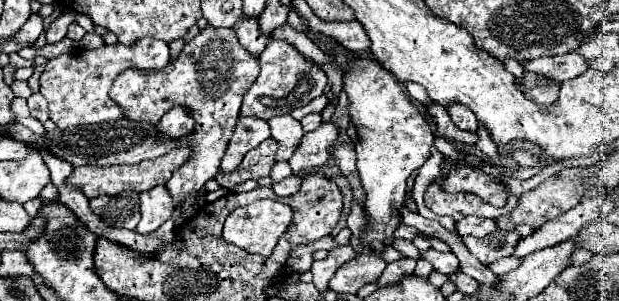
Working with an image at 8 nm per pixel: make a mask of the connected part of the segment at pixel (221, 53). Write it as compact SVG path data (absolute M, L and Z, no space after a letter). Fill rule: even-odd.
M207 25L197 37L185 43L183 51L175 59L169 59L163 71L129 69L115 79L109 95L115 103L119 103L125 119L157 125L159 117L177 105L187 107L189 115L195 119L193 137L189 143L191 159L167 181L167 189L177 205L191 193L201 191L203 185L215 177L237 125L241 99L251 83L255 83L257 75L259 57L247 55L247 51L243 51L235 29L217 29Z

